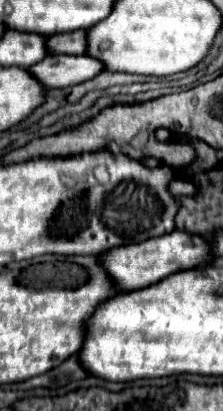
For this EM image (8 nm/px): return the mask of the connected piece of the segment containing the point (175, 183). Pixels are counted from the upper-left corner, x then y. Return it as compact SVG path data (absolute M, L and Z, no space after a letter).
M174 178L170 182L170 190L176 196L196 196L198 194L198 186L188 182L188 180L184 180L184 178Z

